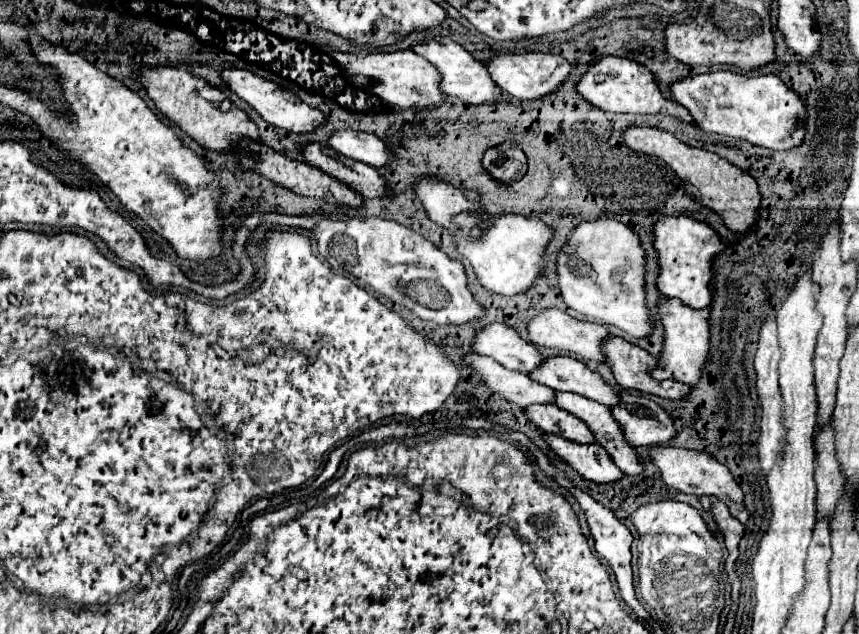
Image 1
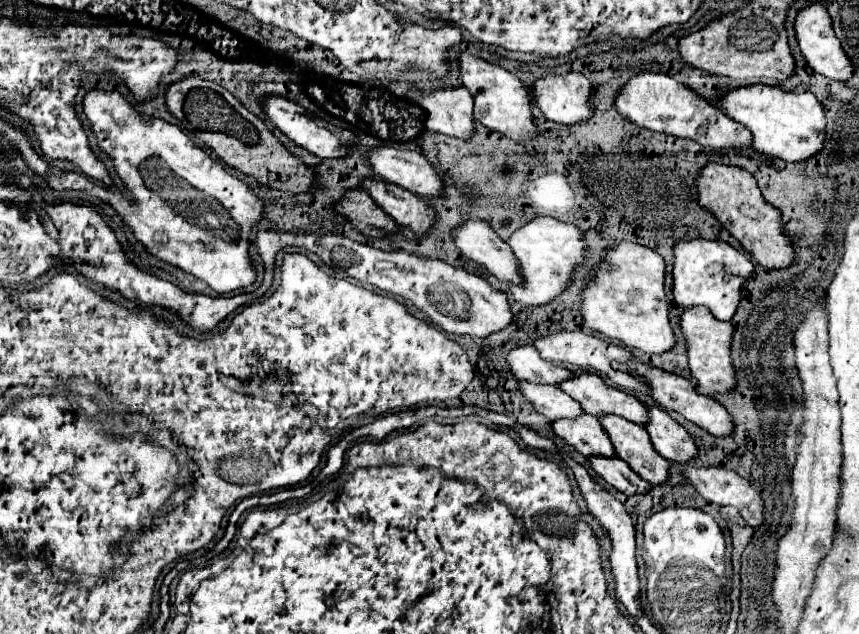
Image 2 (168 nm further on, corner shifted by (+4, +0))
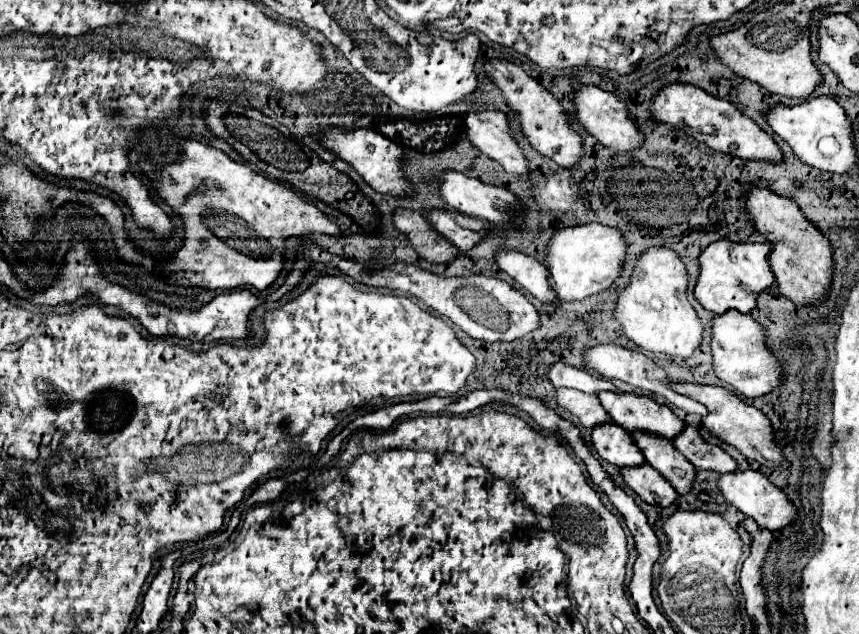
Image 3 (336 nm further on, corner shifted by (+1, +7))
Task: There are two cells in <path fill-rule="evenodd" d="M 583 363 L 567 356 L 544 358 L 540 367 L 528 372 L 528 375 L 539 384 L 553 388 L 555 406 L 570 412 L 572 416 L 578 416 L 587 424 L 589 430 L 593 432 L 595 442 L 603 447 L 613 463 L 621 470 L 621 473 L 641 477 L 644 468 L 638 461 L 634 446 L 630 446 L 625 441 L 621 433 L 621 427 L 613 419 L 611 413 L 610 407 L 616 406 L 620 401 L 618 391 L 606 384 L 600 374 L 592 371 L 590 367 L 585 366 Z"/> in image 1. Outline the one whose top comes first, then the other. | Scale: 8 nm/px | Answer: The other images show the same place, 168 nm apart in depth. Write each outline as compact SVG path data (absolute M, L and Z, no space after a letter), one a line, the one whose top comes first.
M567 356L544 358L540 367L528 372L528 375L554 391L585 396L607 407L616 406L620 401L618 391L583 363Z
M554 391L554 403L555 406L570 412L572 416L578 416L579 419L587 424L589 430L593 432L595 442L603 447L608 456L611 457L611 460L613 460L613 463L621 470L621 473L641 477L644 468L638 461L634 446L630 446L630 444L625 441L623 434L621 433L620 425L613 419L610 407L590 400L590 398L585 398L585 396L563 391Z

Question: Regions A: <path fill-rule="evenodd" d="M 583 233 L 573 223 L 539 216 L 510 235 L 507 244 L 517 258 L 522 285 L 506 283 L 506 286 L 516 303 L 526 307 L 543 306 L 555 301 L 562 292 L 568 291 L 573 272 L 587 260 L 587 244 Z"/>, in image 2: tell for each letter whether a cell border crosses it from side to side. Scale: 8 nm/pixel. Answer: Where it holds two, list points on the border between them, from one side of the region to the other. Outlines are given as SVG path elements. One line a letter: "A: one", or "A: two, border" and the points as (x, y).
A: one

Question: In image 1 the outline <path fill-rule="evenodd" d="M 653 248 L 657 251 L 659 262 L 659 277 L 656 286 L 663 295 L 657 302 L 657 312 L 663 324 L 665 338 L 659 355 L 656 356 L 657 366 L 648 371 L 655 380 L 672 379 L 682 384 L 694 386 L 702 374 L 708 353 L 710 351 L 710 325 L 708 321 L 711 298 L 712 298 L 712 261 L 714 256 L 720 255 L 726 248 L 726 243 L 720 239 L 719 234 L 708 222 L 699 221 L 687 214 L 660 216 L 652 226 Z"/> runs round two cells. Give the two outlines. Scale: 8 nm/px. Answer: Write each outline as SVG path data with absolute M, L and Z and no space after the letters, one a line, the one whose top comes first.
M687 214L660 216L652 226L653 248L657 251L659 277L656 286L663 296L678 298L685 306L708 309L712 298L712 261L726 248L726 243L708 222Z
M661 296L657 302L657 312L660 317L661 324L663 324L665 338L663 338L663 344L659 355L656 356L657 366L648 371L655 380L672 379L682 384L688 384L689 387L694 386L698 382L700 375L702 374L702 366L704 365L708 353L710 351L710 325L708 321L709 310L708 309L695 309L685 306L678 298Z

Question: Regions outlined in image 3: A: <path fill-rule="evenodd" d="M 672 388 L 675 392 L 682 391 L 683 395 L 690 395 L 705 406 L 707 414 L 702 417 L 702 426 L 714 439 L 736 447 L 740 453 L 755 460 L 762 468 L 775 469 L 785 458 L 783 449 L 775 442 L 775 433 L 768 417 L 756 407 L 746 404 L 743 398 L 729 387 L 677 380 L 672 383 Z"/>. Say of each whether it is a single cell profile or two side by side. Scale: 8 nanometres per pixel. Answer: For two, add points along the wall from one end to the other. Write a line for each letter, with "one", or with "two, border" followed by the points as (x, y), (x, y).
A: one

